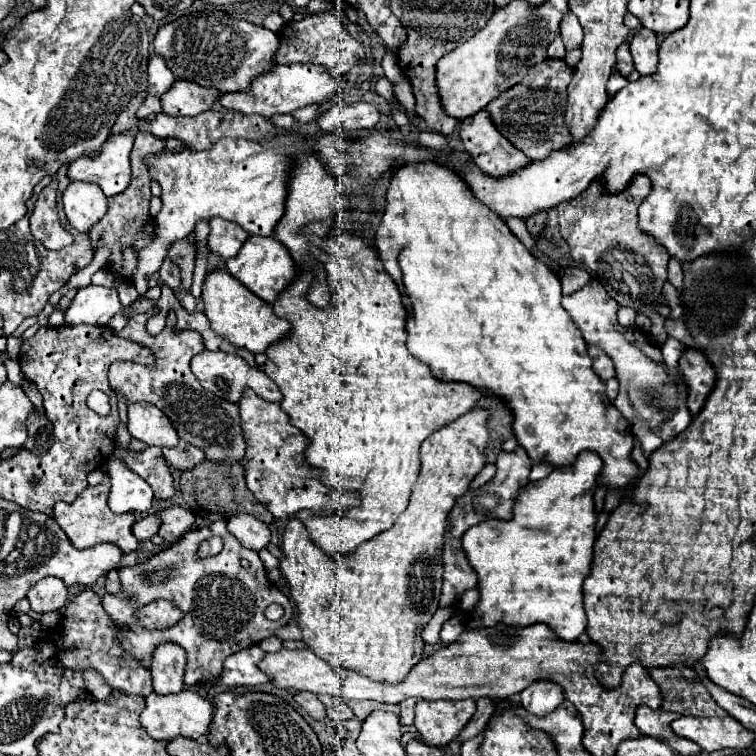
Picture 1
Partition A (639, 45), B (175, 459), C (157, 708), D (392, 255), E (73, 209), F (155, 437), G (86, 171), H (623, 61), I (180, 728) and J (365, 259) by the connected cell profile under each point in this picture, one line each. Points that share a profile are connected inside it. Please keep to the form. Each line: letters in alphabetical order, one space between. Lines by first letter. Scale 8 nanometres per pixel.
A
B
C I
D
E
F
G
H
J

